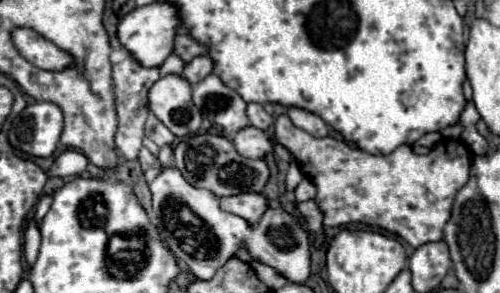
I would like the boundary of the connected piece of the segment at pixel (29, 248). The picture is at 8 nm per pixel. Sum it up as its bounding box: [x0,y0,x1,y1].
[24,221,40,263]

